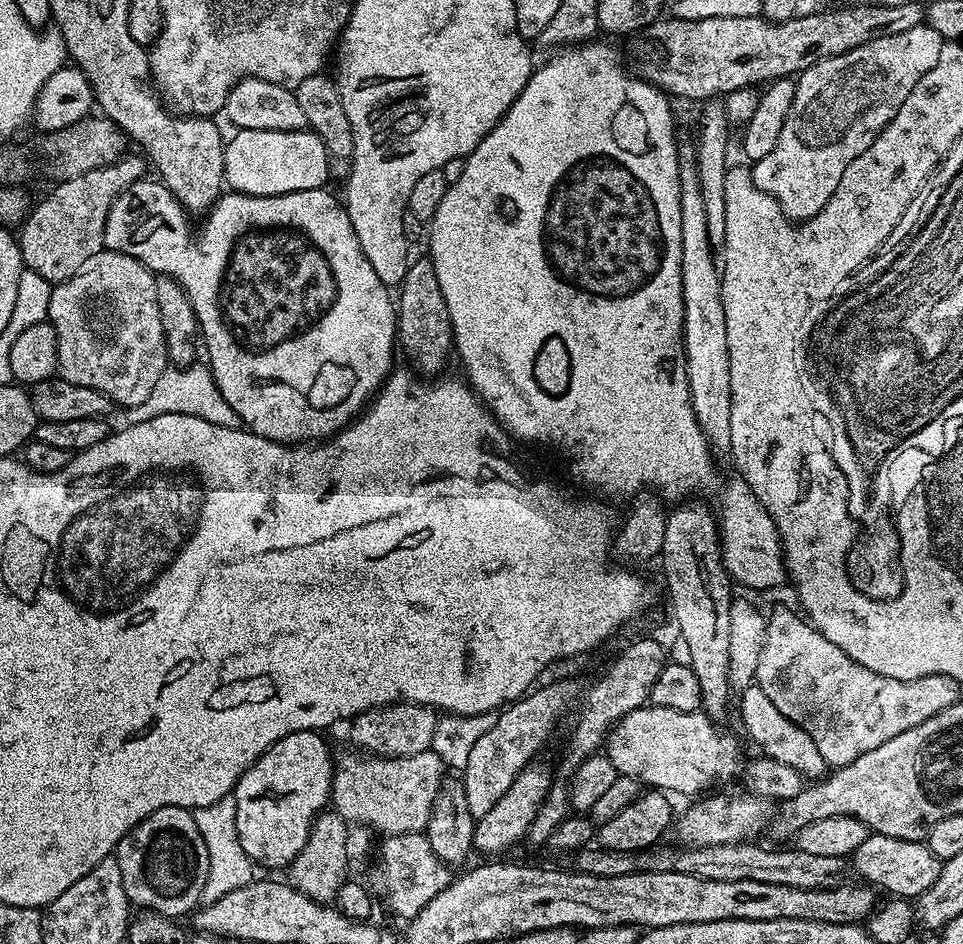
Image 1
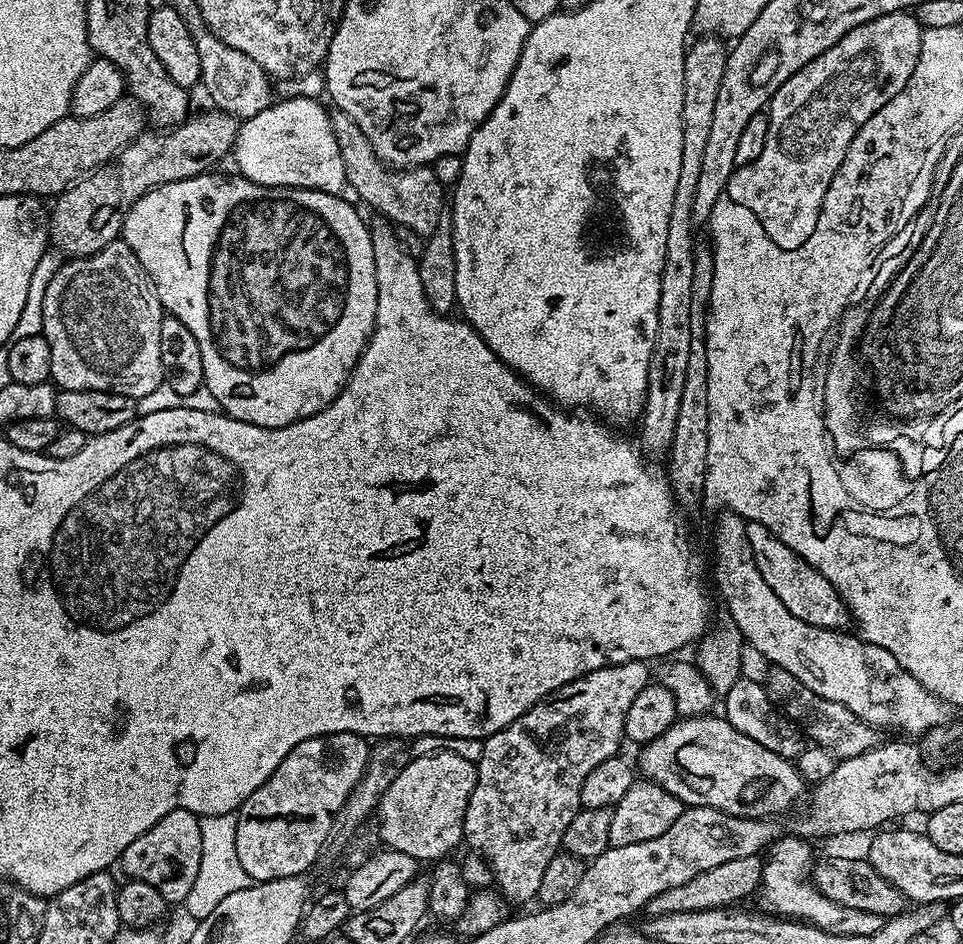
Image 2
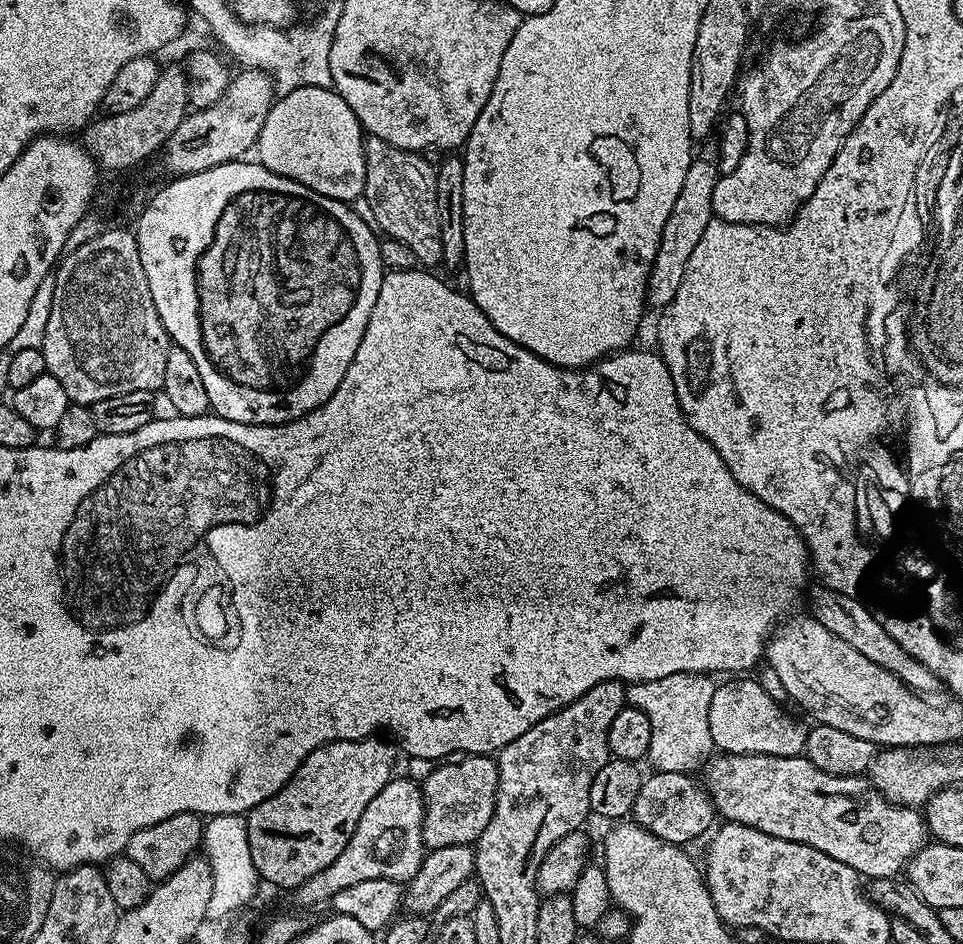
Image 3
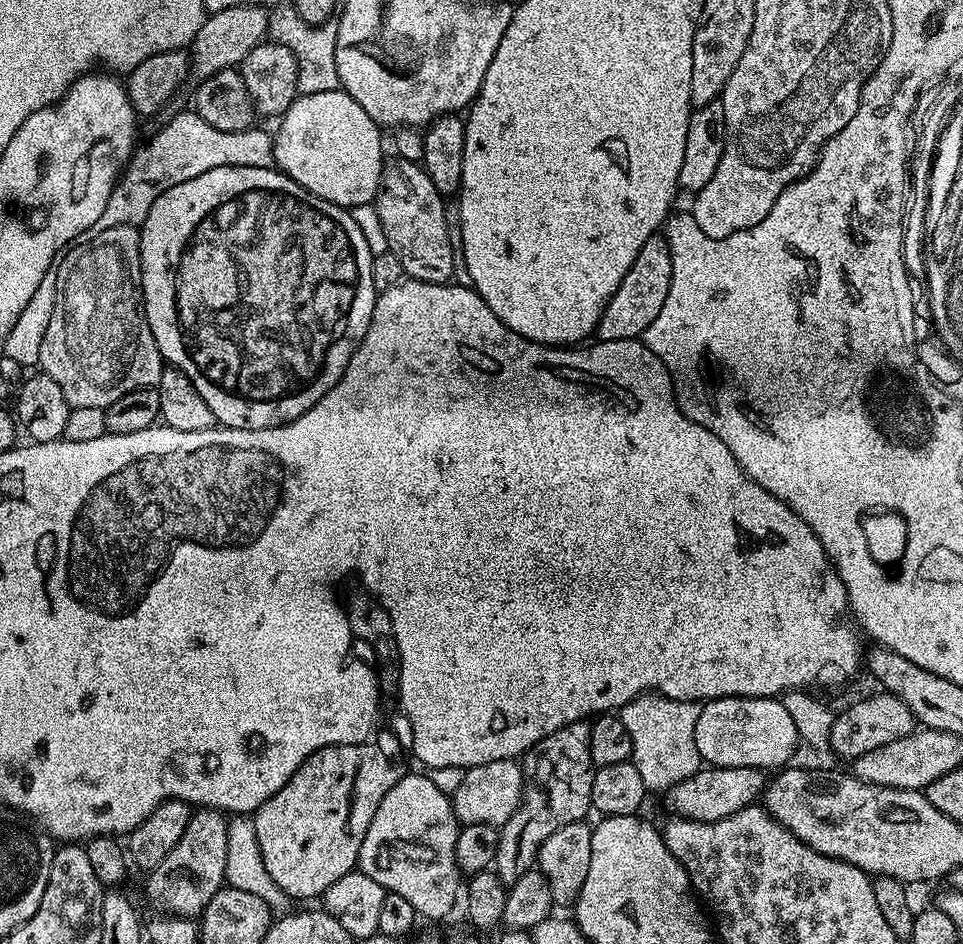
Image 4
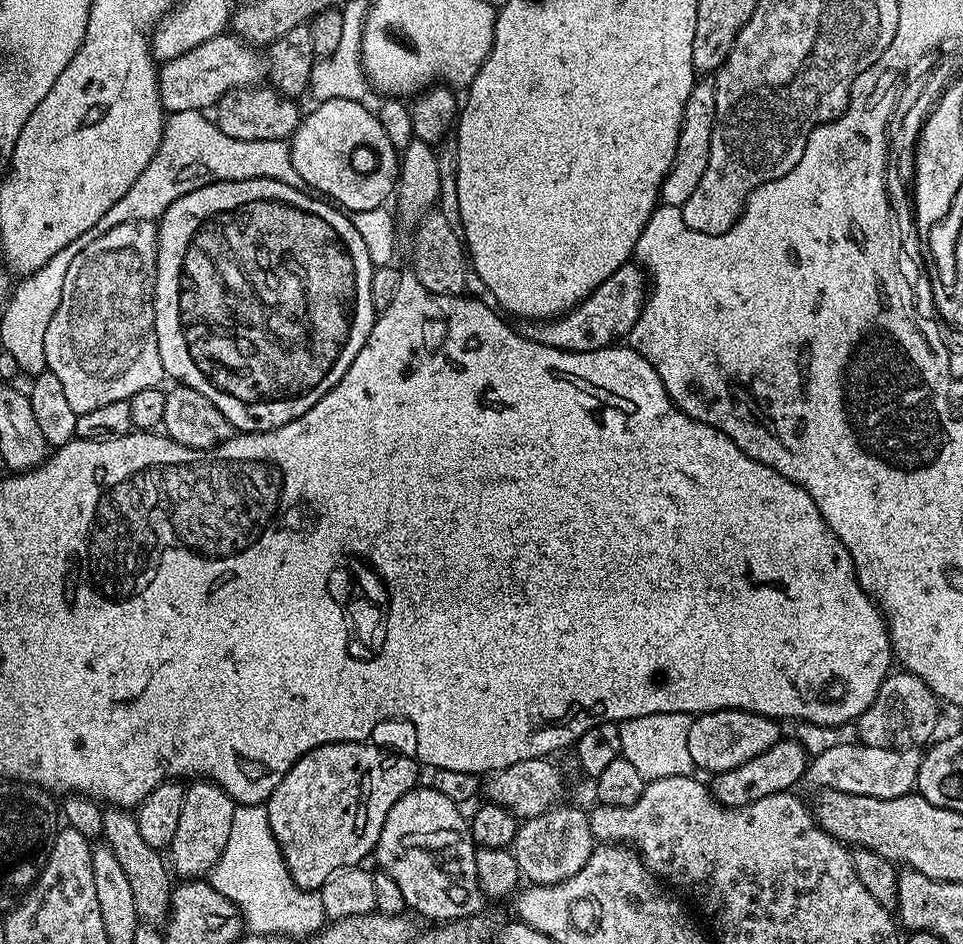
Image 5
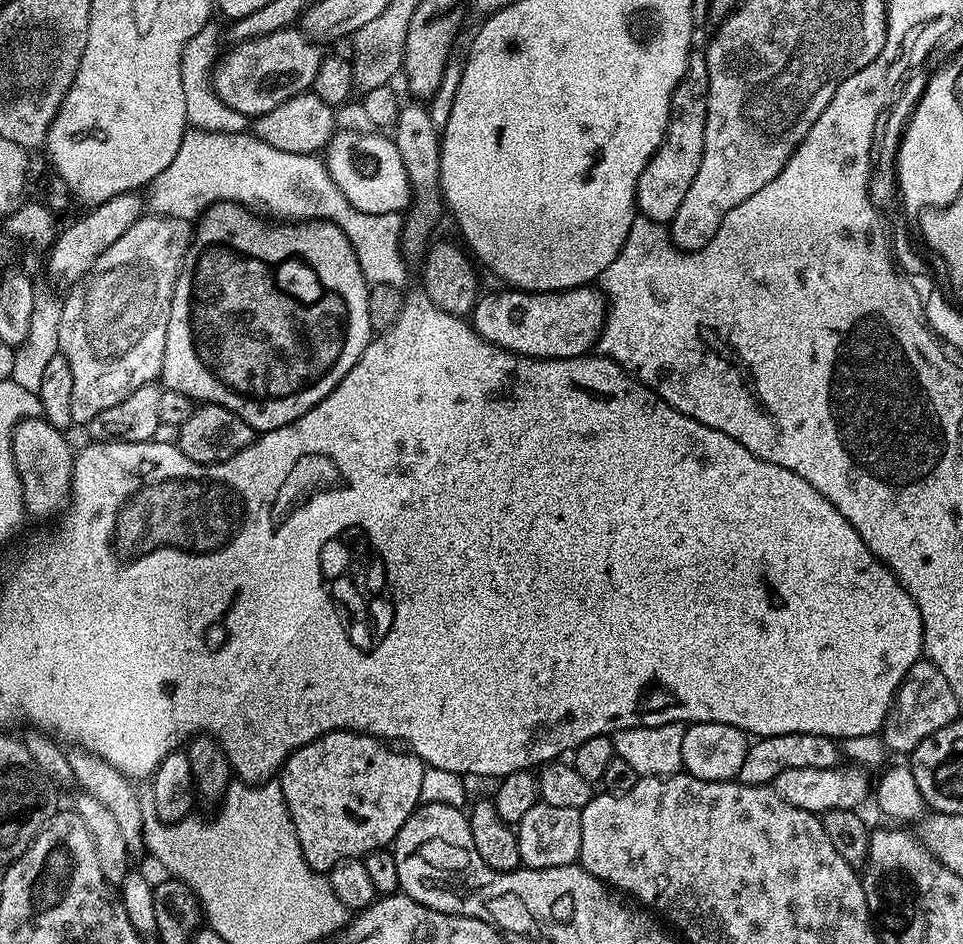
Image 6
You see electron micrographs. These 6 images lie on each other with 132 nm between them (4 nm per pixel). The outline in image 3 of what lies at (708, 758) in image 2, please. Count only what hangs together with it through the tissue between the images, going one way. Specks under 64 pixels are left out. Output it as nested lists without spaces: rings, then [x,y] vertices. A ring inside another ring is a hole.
[[[716,754],[707,761],[707,766],[708,797],[725,821],[762,830],[762,834],[770,834],[774,838],[786,838],[790,842],[814,846],[814,850],[822,850],[822,854],[850,866],[861,877],[874,880],[887,876],[899,877],[907,869],[910,858],[926,843],[924,817],[917,809],[891,804],[864,776],[826,774],[826,770],[818,770],[814,762],[810,762],[803,754]]]

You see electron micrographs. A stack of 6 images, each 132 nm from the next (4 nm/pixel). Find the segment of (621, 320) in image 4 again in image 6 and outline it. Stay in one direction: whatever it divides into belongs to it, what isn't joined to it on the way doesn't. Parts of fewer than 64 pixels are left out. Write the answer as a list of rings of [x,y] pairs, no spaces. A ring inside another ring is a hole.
[[[505,287],[503,291],[483,293],[470,313],[472,328],[495,348],[539,360],[565,360],[591,353],[597,347],[608,305],[595,287],[561,292],[521,292]]]

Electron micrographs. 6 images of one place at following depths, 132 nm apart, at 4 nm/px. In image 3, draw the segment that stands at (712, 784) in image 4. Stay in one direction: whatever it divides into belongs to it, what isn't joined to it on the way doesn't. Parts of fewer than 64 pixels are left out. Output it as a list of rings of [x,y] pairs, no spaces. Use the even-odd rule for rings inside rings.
[[[653,771],[651,775],[641,779],[638,798],[634,798],[630,816],[635,823],[658,838],[681,846],[688,846],[691,840],[698,839],[704,831],[707,833],[713,827],[712,819],[717,819],[718,813],[703,783],[695,784],[688,772]]]

